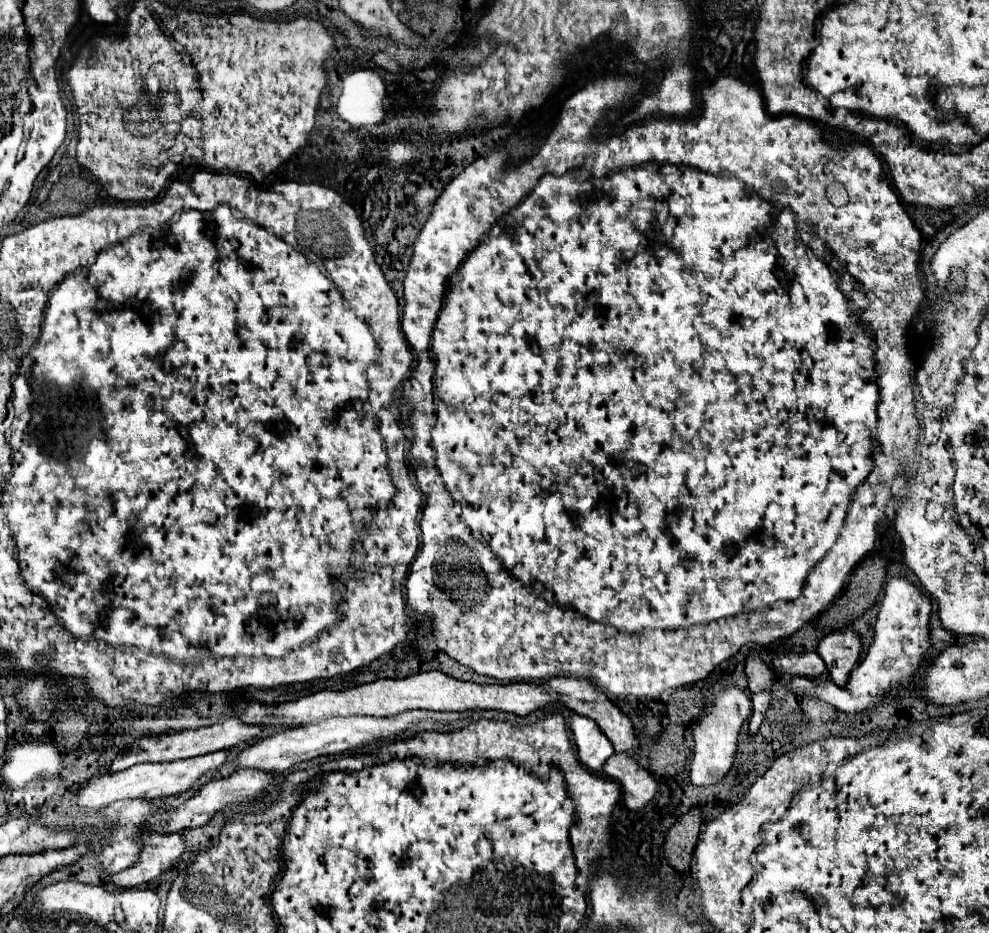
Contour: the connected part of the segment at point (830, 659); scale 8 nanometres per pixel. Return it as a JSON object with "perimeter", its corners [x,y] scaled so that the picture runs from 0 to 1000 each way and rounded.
{"perimeter":[[[849,676],[835,681],[829,687],[825,700],[833,706],[837,726],[845,734],[853,736],[870,702],[870,681],[863,676]]]}

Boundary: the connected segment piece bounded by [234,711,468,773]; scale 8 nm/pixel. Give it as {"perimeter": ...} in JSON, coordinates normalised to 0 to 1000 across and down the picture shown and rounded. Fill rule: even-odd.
{"perimeter":[[[413,762],[413,764],[404,764],[400,768],[392,768],[392,771],[380,771],[380,768],[342,768],[342,771],[338,771],[336,768],[336,771],[315,775],[315,777],[281,783],[275,790],[267,790],[263,794],[259,794],[257,798],[253,798],[251,803],[243,805],[237,811],[237,818],[245,824],[255,822],[255,824],[263,824],[269,829],[287,829],[291,824],[295,824],[295,820],[313,816],[324,809],[340,809],[340,807],[348,807],[348,805],[358,805],[366,798],[378,798],[384,792],[392,792],[408,781],[419,779],[427,771],[441,771],[441,773],[455,777],[457,773],[465,773],[471,768],[473,768],[473,764],[441,764],[441,762]]]}

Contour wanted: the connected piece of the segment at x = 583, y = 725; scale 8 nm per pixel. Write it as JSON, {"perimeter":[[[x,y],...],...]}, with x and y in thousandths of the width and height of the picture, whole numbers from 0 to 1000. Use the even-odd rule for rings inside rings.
{"perimeter":[[[580,766],[580,790],[582,790],[584,814],[595,824],[609,826],[613,814],[621,809],[621,801],[617,792],[611,786],[607,786],[603,775],[586,766]]]}

